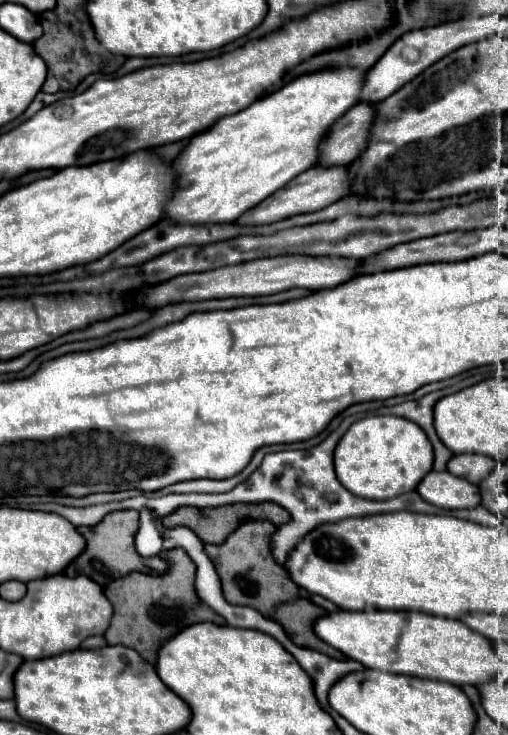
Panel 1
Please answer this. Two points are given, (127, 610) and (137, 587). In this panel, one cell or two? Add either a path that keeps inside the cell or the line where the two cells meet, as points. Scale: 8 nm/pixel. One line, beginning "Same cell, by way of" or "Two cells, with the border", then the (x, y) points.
Same cell, by way of (133, 599)

